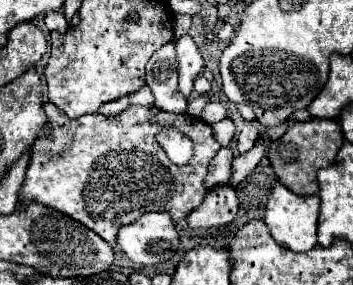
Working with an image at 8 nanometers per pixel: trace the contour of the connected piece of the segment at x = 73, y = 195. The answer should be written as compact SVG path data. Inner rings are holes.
M47 102L43 108L45 108L45 114L49 120L49 136L39 136L33 142L31 164L27 168L27 176L25 176L25 182L21 188L19 206L27 204L31 200L37 200L37 202L41 202L53 210L59 210L59 212L75 218L77 222L85 224L95 234L99 234L103 240L113 242L117 236L117 228L137 220L145 212L167 212L173 222L179 222L179 220L187 218L189 212L193 208L197 208L201 204L201 200L205 198L207 166L221 146L213 138L209 124L205 124L203 120L193 118L189 114L171 114L171 112L163 112L155 106L145 108L145 106L135 106L135 104L127 106L127 110L123 110L115 118L91 114L91 116L75 118L75 120L65 116L51 102ZM165 124L177 126L179 132L187 134L193 140L195 154L189 160L189 164L177 166L169 158L165 158L163 148L155 140L159 126L165 126Z

